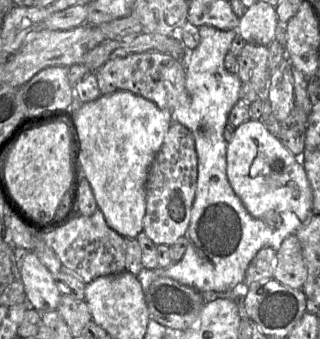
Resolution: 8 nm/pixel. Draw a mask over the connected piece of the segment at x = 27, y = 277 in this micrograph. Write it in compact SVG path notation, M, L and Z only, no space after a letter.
M31 251L18 255L27 303L39 312L57 310L62 294L48 268Z

